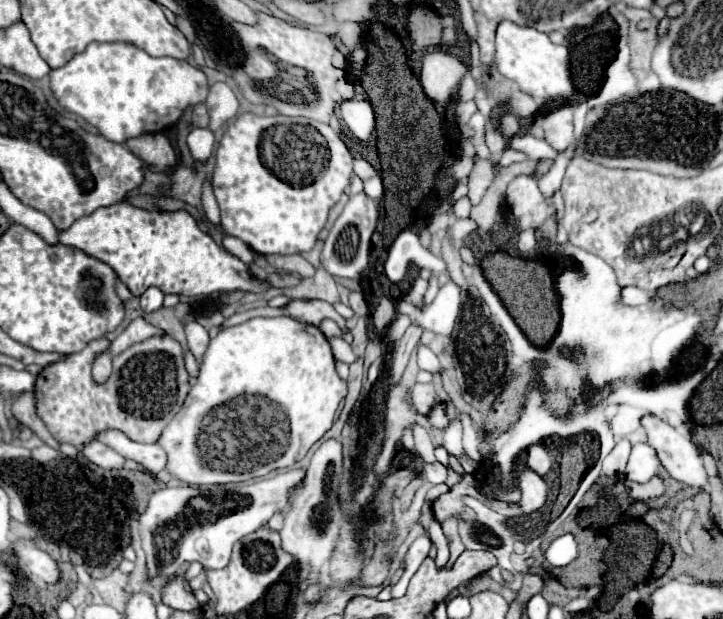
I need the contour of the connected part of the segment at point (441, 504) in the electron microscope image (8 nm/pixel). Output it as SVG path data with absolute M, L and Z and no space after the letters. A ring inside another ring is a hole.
M454 489L444 493L436 503L434 503L434 517L438 521L444 521L446 517L450 515L456 515L456 517L464 517L464 519L470 519L474 521L474 511L468 509L464 503L462 503L462 495L458 495Z

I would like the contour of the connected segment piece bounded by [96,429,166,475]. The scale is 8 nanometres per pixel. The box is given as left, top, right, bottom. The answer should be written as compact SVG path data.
M116 429L100 431L100 433L96 433L96 439L100 443L116 449L122 457L134 459L136 463L140 463L152 475L156 475L158 471L162 471L166 467L164 449L158 443L136 443L136 441L130 441L122 431L116 431Z

